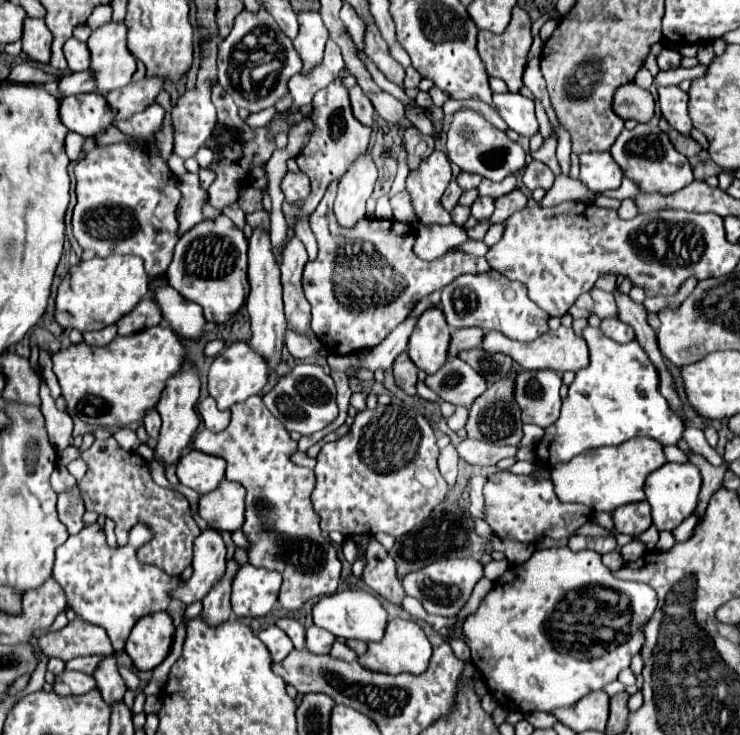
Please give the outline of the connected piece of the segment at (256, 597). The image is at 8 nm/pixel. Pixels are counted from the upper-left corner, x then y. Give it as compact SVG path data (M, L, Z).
M250 563L242 565L232 583L232 611L236 617L264 617L278 601L282 577Z

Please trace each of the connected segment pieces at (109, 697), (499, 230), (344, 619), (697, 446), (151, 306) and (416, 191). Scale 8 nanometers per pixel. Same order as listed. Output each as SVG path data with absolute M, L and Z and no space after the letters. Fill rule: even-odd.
M116 655L102 657L100 667L96 667L96 671L94 671L94 679L96 679L96 687L100 689L100 693L108 705L112 705L124 697L126 685L118 673Z
M500 223L500 225L490 225L490 229L488 229L486 237L484 237L484 243L486 243L488 247L496 245L496 243L500 241L502 233L504 233L504 223Z
M340 591L334 595L326 595L322 597L314 607L312 607L312 619L314 625L330 631L336 637L342 639L362 639L362 641L380 641L384 637L384 627L388 623L388 613L382 607L382 603L378 601L376 595L368 593L368 591Z
M686 427L684 429L684 441L688 441L690 449L702 457L706 457L712 465L722 465L724 459L708 445L708 441L704 439L704 433L702 429L696 429L696 427Z
M146 295L144 299L140 299L140 303L128 313L124 315L116 325L118 325L118 335L132 335L136 331L142 331L146 327L154 327L162 321L160 317L160 309L154 303L154 299L150 295Z
M434 151L430 157L420 161L418 169L410 171L406 179L406 189L412 195L414 211L422 223L446 225L452 221L448 211L440 203L450 179L450 163L446 153L442 151Z

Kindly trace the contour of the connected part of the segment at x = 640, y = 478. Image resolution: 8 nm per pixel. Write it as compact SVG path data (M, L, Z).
M636 437L628 439L622 445L616 447L600 447L600 449L588 449L576 459L568 463L558 463L550 467L550 477L556 487L556 495L564 503L582 503L590 507L592 511L608 511L626 505L644 501L644 481L646 477L660 469L666 463L664 445L658 443L652 437Z

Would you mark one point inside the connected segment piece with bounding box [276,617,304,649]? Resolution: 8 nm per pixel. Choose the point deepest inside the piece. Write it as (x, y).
(291, 627)

